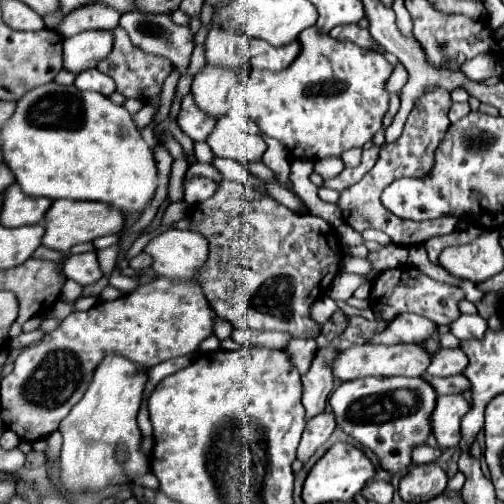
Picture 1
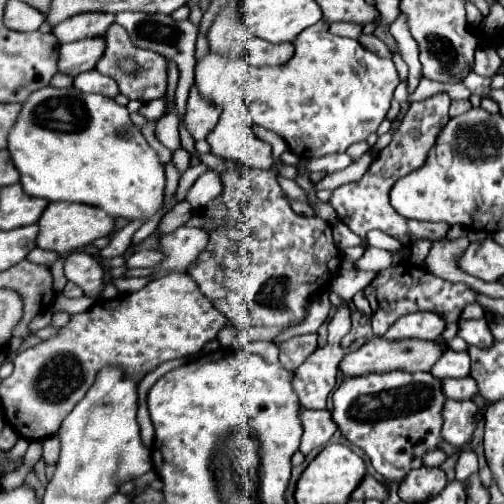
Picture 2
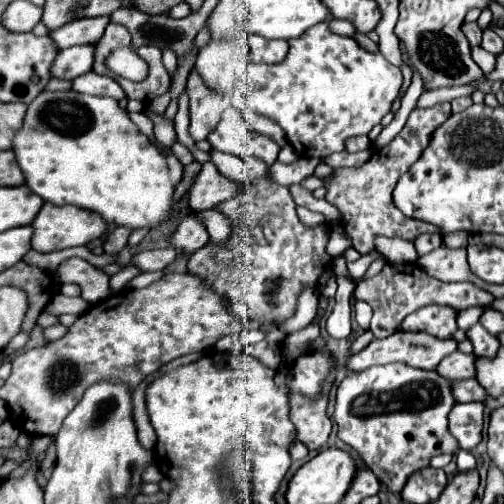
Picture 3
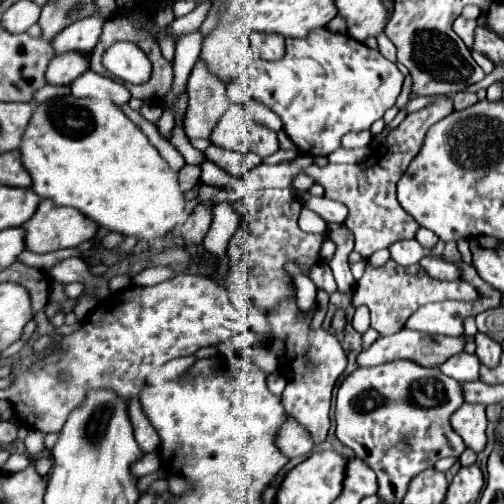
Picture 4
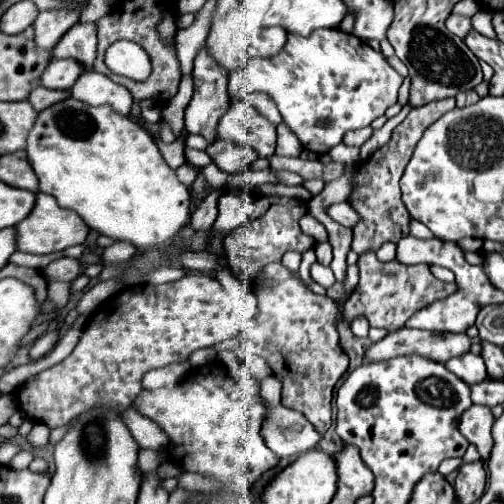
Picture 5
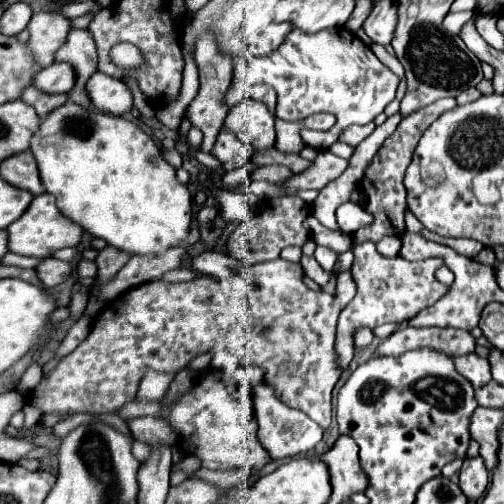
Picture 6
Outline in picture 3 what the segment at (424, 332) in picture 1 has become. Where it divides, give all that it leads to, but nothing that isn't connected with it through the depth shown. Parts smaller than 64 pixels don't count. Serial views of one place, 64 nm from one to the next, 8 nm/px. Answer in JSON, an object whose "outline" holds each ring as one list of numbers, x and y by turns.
{"outline":[[424,306,420,312,412,312,410,316,404,318,404,324,400,330,410,330,410,332,428,332,438,338,450,338,456,330,456,318,460,310,450,308,450,306]]}

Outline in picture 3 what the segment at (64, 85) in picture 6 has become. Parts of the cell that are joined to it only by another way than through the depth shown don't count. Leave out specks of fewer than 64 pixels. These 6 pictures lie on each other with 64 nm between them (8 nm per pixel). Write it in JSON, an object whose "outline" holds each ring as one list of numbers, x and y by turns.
{"outline":[[66,48,52,64,52,78,74,80,92,70,92,48]]}

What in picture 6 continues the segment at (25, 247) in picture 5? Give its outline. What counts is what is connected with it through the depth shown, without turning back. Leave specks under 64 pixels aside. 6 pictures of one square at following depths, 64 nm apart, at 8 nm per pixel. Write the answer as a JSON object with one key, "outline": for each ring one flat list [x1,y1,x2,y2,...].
{"outline":[[52,194,34,196,34,200,26,208,24,216,20,216,20,220,12,222,6,228,6,232,8,232,8,250,14,254,32,256,32,258,46,258,46,256,52,256,60,248,76,246,80,242,80,236,82,236,82,228,60,214]]}

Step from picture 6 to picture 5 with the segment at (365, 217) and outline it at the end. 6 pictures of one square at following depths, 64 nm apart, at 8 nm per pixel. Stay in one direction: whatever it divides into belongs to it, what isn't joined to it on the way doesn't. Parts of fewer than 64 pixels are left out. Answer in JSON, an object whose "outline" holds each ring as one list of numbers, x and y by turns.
{"outline":[[340,202,340,204,334,204,328,208,328,214,342,226,346,228,354,228,358,222,360,222,360,214,352,208,352,204,348,202]]}

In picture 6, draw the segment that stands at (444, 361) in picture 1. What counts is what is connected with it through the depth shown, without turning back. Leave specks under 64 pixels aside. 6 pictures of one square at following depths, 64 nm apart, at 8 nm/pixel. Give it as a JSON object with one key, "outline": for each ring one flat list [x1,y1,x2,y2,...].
{"outline":[[468,354,468,356,456,358,456,368,460,370,460,374,464,374,464,378,468,378,472,382,474,388,482,388,492,380,490,362,486,358,480,358,478,354]]}

